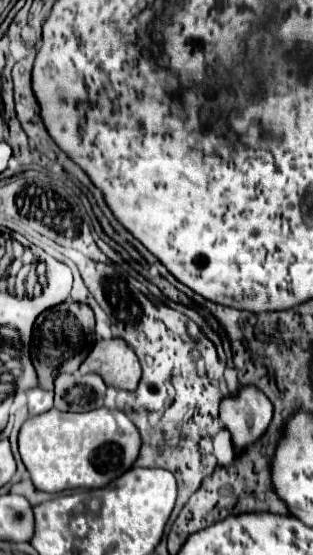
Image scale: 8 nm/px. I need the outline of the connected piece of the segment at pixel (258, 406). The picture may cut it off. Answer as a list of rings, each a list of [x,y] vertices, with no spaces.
[[[241,387],[237,395],[221,401],[219,417],[229,429],[237,453],[243,453],[265,435],[273,417],[273,405],[259,389]]]

